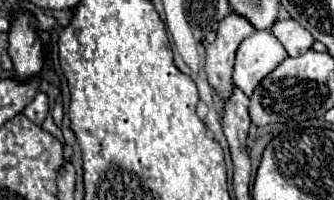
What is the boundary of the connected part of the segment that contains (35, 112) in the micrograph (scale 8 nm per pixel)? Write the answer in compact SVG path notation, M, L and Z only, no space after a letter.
M39 91L39 93L35 95L35 99L23 109L23 113L25 113L33 123L37 123L37 125L43 123L47 111L49 111L49 99L47 99L47 95L45 95L43 91Z

